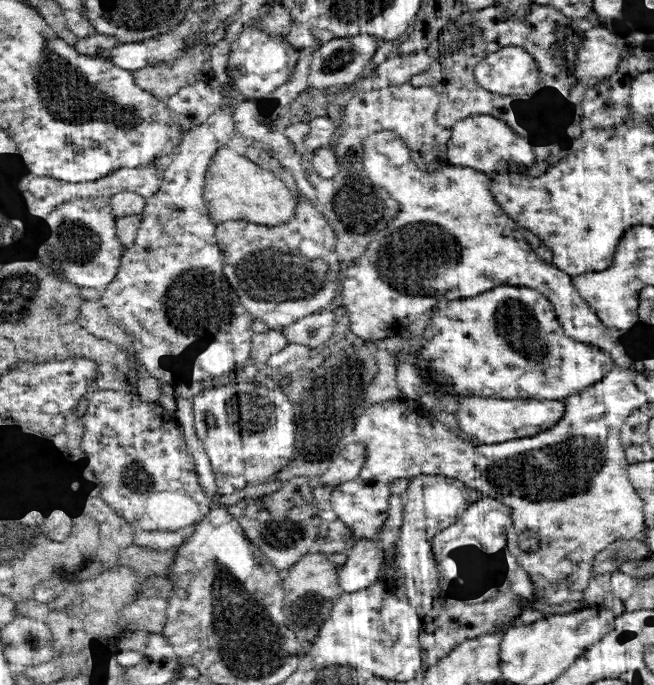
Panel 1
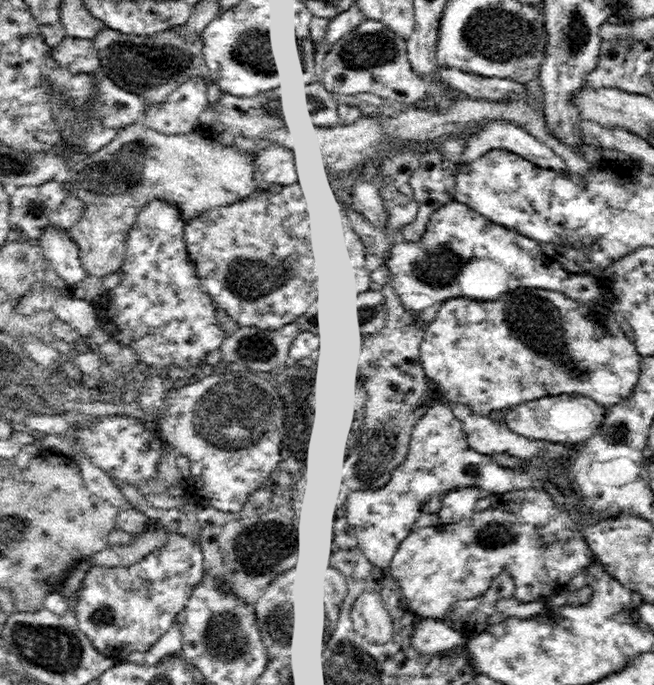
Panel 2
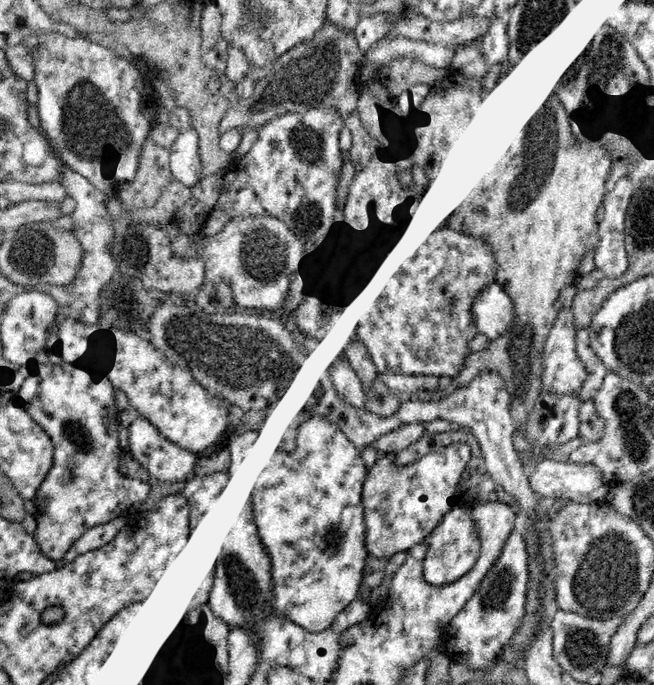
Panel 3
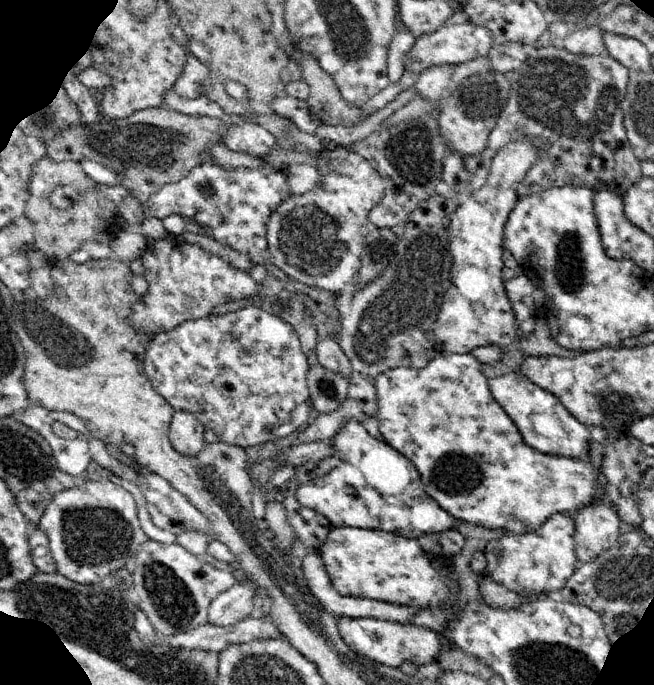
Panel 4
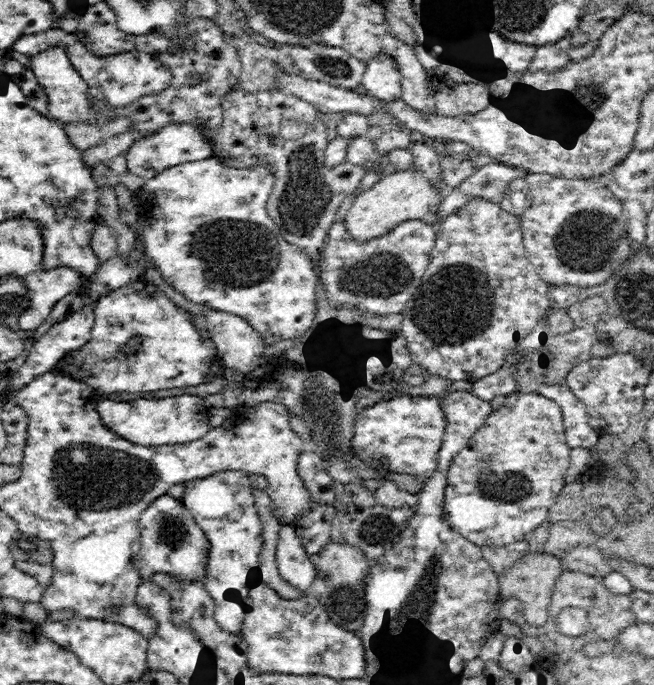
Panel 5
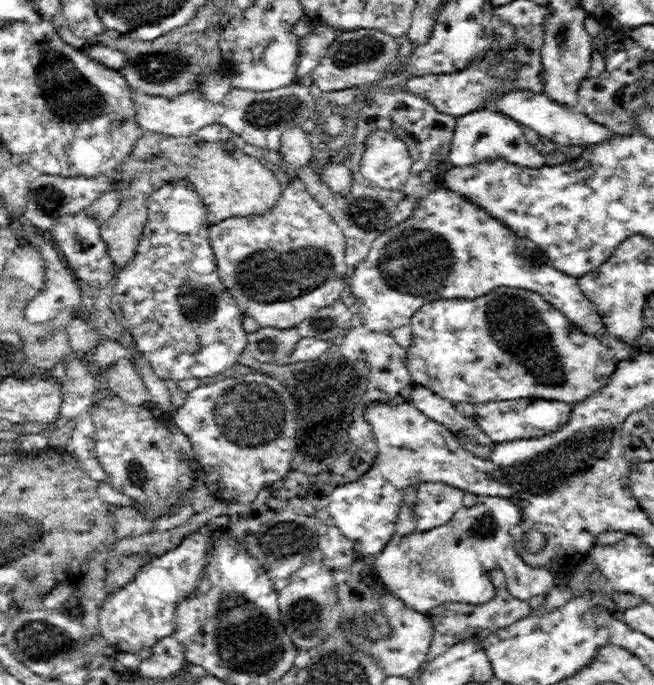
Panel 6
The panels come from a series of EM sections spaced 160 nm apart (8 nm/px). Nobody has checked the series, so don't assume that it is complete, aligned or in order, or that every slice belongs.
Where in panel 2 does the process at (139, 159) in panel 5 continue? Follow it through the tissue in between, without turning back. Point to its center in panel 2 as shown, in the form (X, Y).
(502, 135)

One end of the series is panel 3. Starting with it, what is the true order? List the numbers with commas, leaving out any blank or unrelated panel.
3, 4, 2, 6, 1, 5

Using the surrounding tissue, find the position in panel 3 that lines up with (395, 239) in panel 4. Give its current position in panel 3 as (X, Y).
(198, 307)

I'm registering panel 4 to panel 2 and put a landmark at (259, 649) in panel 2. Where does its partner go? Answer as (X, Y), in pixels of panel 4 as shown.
(478, 73)

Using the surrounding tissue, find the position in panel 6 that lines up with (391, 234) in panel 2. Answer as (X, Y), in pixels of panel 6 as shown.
(375, 235)

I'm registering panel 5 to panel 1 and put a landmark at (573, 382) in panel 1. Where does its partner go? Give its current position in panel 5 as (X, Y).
(80, 382)

